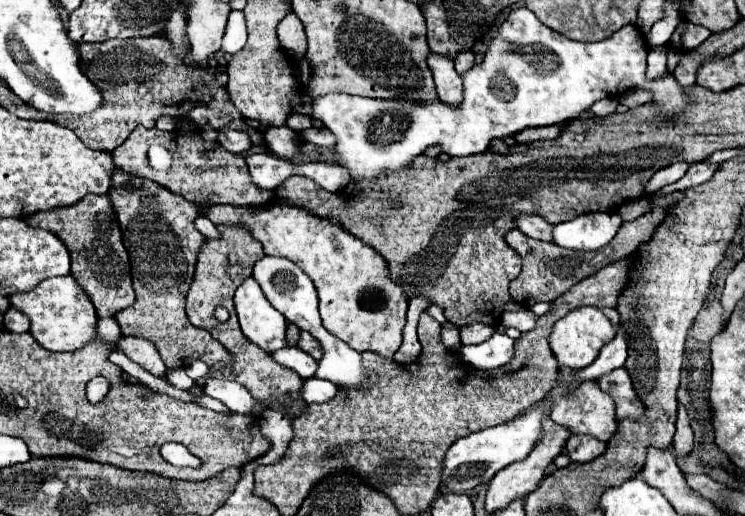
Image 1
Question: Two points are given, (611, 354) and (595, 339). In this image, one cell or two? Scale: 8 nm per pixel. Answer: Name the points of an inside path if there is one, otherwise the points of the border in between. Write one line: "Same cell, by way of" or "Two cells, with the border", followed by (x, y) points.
Two cells, with the border (574, 373), (584, 369), (584, 367), (588, 367), (597, 359), (602, 347), (605, 347), (610, 341), (614, 340), (617, 333), (616, 327)

